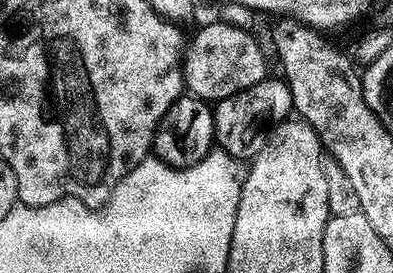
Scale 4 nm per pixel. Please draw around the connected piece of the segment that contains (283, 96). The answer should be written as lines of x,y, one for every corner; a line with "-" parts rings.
267,77
226,99
216,100
213,107
213,137
216,146
238,161
252,161
269,137
270,131
290,118
293,111
291,89
284,78

